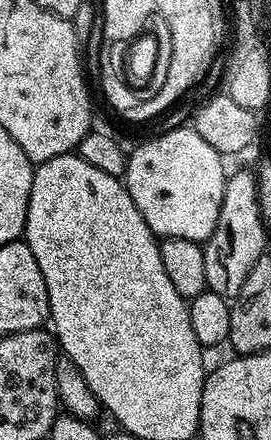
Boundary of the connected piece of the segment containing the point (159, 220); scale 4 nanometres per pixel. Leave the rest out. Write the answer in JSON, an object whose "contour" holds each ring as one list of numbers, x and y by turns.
{"contour":[[195,127,172,128,136,149,127,153,128,165,124,167,122,177,130,198,134,198,134,206,146,218,146,226,150,226,152,233,158,238,186,238,187,240,205,241,214,234,214,226,218,226,218,214,224,197,225,157,202,134,196,132]]}

